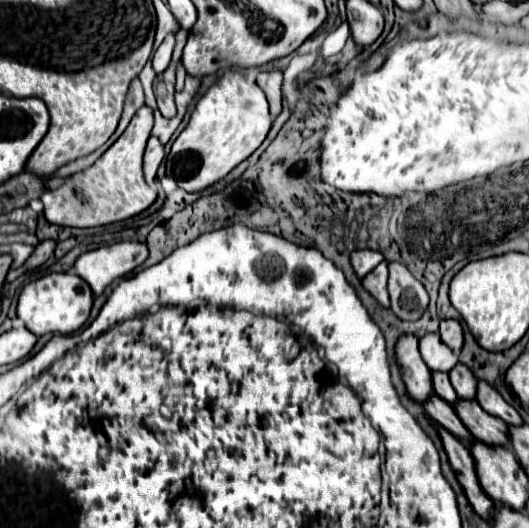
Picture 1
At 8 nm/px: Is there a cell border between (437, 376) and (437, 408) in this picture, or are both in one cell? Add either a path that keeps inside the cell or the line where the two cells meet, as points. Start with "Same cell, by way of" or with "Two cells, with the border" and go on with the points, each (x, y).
Two cells, with the border (433, 394), (436, 394), (438, 397), (444, 399), (444, 401), (451, 403), (453, 406)

